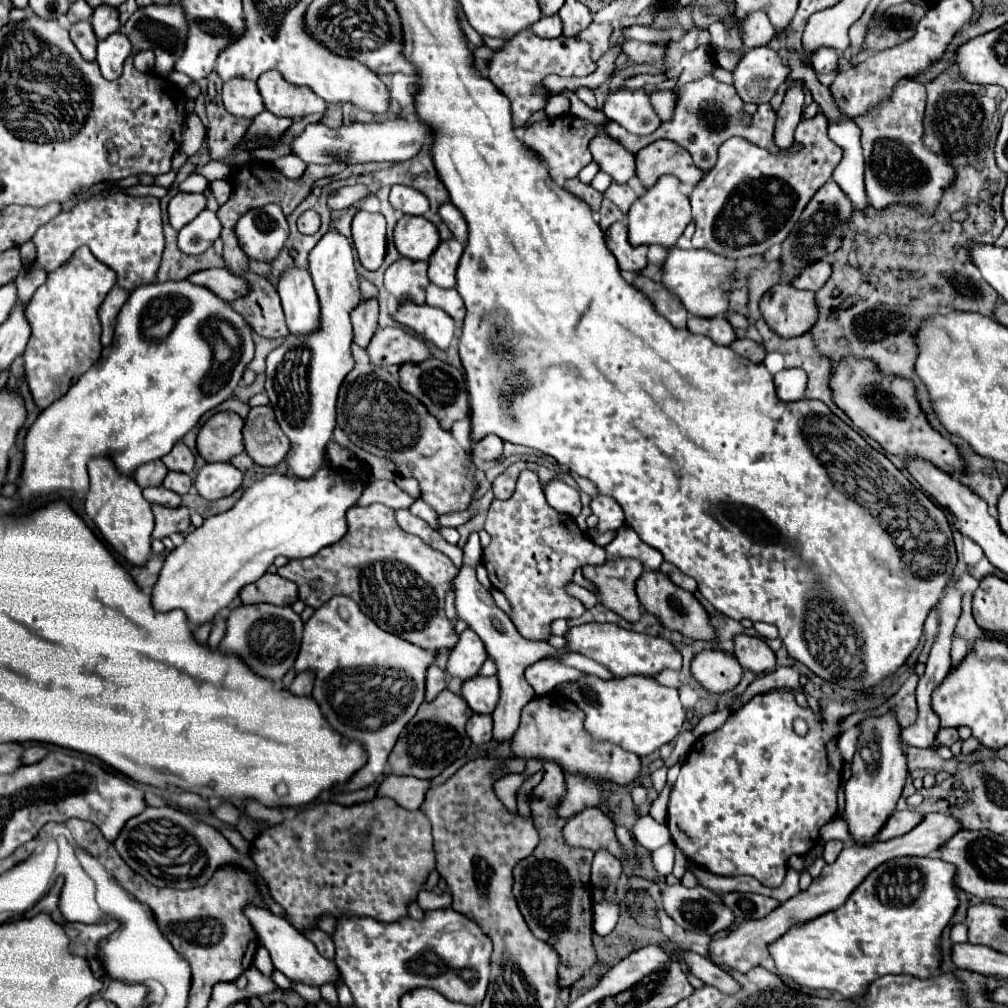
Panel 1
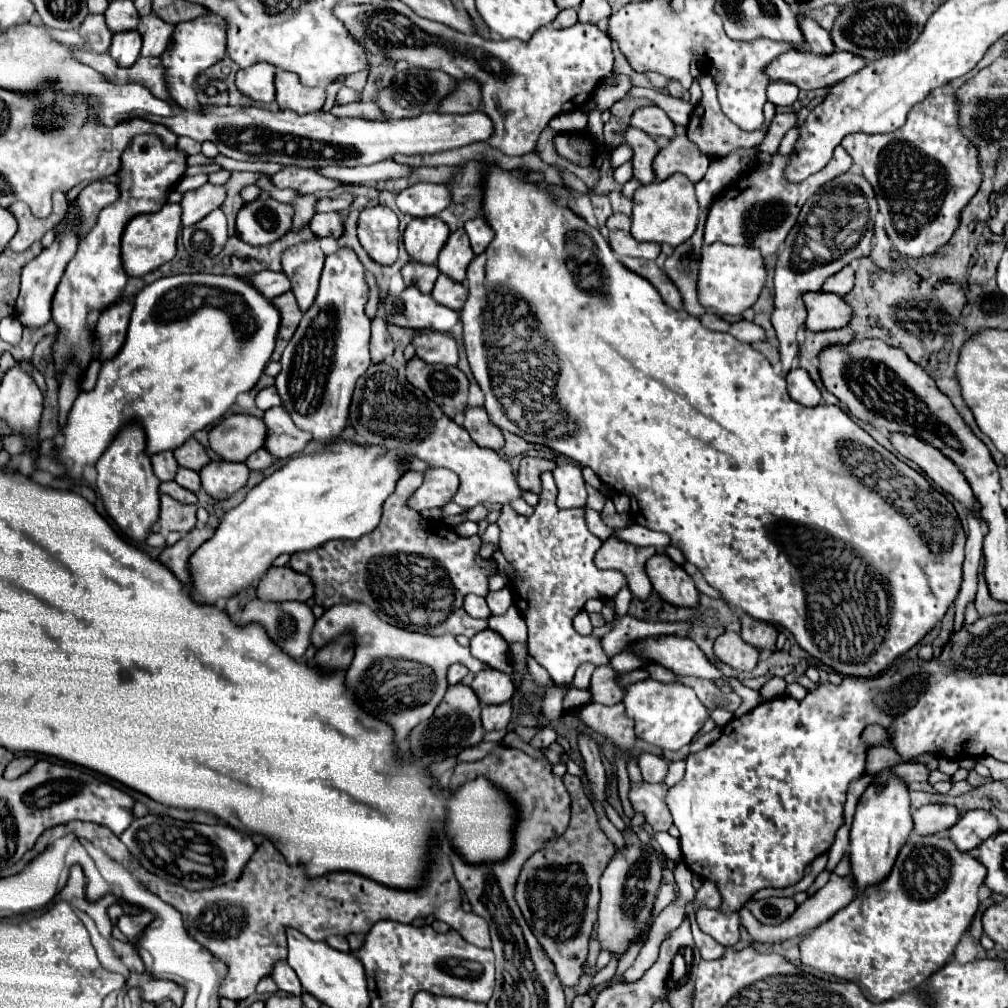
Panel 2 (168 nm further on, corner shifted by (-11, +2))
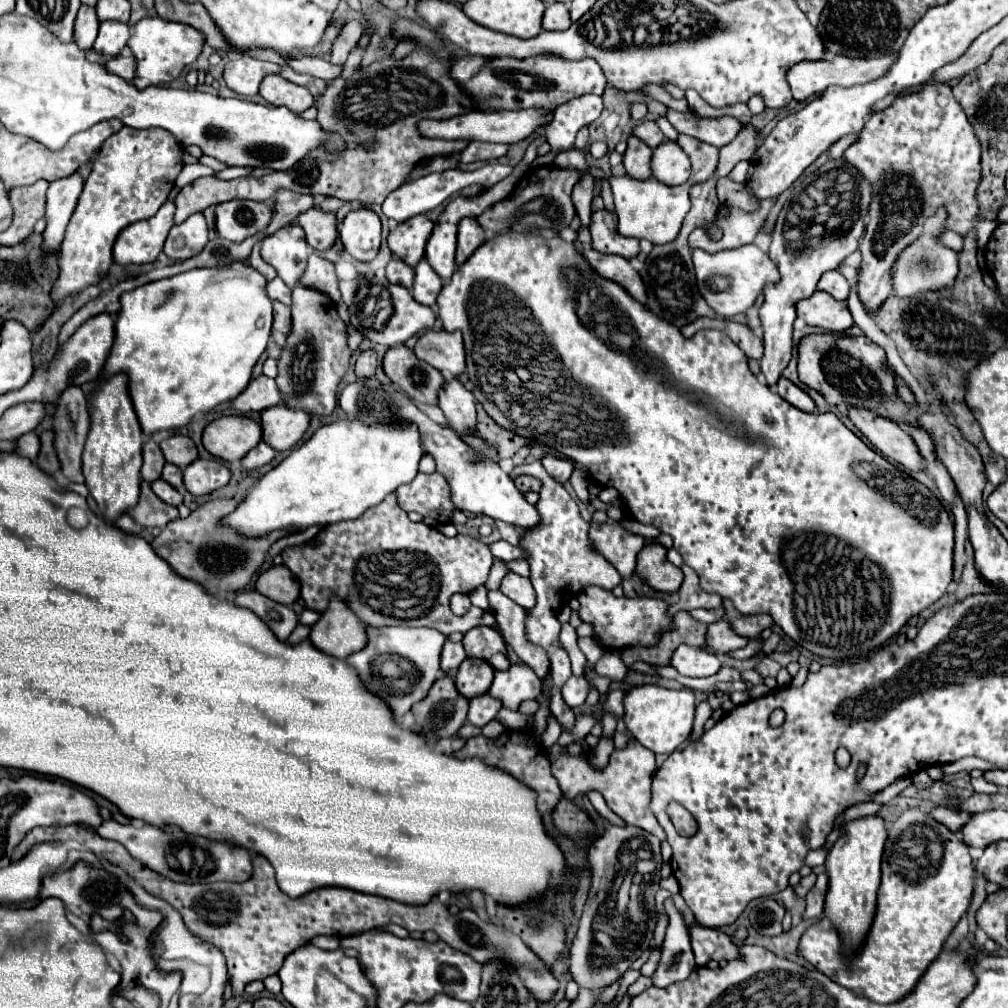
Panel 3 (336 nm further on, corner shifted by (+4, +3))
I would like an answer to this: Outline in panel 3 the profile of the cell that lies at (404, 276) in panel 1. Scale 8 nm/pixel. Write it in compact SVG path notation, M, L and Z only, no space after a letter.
M396 259L396 261L390 261L388 267L386 267L386 277L390 283L398 283L398 285L404 285L406 289L412 289L412 283L414 283L414 269L410 265L406 265L404 261Z

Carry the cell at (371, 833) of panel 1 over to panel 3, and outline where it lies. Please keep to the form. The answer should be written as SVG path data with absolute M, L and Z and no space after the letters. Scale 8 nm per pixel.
M66 825L66 827L36 827L32 829L24 841L16 847L14 859L20 859L26 855L28 849L32 849L36 843L42 841L68 841L74 839L80 845L84 845L88 851L92 851L96 857L106 859L118 867L122 867L140 887L144 887L150 895L160 897L168 901L176 911L180 911L184 925L202 941L216 945L228 965L228 983L232 985L234 995L242 995L244 987L250 981L266 979L282 967L282 961L292 949L310 943L316 935L334 935L334 937L348 937L358 935L364 931L370 931L374 927L384 927L390 923L402 925L408 931L436 931L436 935L452 945L458 951L468 953L478 963L486 963L490 957L498 959L510 959L516 967L518 975L522 977L526 989L538 999L548 1001L560 987L558 981L552 977L550 969L522 943L520 937L504 933L498 925L484 923L472 909L464 909L460 915L450 915L446 905L438 901L438 897L432 897L426 905L406 905L392 899L376 897L358 893L344 887L320 887L316 891L310 891L298 899L288 897L280 891L274 869L270 861L266 861L262 855L252 855L252 877L244 883L196 883L196 885L184 885L174 883L166 877L160 877L158 873L144 867L140 861L132 859L130 853L116 841L108 841L94 833L94 829L86 829L82 825Z

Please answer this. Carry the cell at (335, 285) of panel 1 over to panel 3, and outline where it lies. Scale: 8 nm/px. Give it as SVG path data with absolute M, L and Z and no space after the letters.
M302 283L296 285L292 289L292 329L288 333L286 345L282 347L282 353L278 359L278 377L274 379L280 389L280 397L284 397L280 405L306 411L310 417L328 417L336 407L336 391L350 367L350 359L352 359L352 349L348 349L346 323L340 319L334 301L326 293L314 287L308 287Z

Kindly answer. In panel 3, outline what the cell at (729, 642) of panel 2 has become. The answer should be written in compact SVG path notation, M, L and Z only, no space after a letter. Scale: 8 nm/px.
M722 619L722 621L716 621L716 623L712 623L712 625L708 625L706 645L708 645L710 649L714 649L714 653L726 655L726 653L730 653L730 651L736 651L736 649L744 647L746 643L748 643L748 639L736 635L736 633L730 629L728 621L724 621L724 619Z

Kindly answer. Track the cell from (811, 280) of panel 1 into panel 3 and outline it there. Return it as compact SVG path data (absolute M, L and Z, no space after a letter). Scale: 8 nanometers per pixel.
M828 271L828 273L824 273L824 277L820 277L820 281L818 281L818 289L830 293L830 295L832 295L834 299L838 299L838 301L844 301L844 299L848 297L848 293L850 293L848 281L846 281L844 275L838 273L838 271Z

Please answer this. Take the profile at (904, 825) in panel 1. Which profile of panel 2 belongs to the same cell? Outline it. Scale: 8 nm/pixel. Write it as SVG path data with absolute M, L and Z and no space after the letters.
M929 804L913 810L913 832L919 836L949 830L961 818L961 810L949 804Z

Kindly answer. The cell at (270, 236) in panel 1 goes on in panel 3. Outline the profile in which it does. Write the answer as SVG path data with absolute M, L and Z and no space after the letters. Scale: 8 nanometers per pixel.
M232 199L216 207L216 231L228 241L244 241L254 237L272 219L272 209L266 203Z

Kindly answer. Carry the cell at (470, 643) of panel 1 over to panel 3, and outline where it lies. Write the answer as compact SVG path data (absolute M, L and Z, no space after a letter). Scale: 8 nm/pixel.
M474 627L466 631L462 639L468 657L484 659L494 669L508 669L510 661L506 657L506 643L494 627Z

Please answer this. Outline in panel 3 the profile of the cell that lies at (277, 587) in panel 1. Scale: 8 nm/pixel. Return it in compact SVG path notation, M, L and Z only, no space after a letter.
M274 565L258 575L256 591L276 603L292 605L300 595L300 583L288 567Z

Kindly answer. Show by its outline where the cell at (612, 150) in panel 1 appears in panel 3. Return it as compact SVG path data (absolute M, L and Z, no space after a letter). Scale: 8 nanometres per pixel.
M630 135L628 149L624 153L626 173L640 181L648 179L650 177L650 155L652 155L652 149L648 145L644 145L644 141L640 141L638 137Z

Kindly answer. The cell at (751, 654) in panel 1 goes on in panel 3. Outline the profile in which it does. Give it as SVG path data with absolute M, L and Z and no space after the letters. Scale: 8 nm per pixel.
M724 599L724 611L726 611L726 621L732 625L732 629L748 639L760 637L760 633L772 625L772 619L768 615L742 615L728 599Z

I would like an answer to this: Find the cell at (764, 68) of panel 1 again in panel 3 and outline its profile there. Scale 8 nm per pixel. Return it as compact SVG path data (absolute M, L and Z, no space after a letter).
M896 55L892 57L878 57L878 59L848 59L848 57L832 57L832 59L824 59L824 61L800 61L796 65L792 65L792 69L788 69L788 85L794 93L796 101L804 101L810 95L818 95L822 93L826 87L830 85L838 85L838 87L852 87L858 83L866 83L872 79L878 79L886 73L886 69L894 63Z

